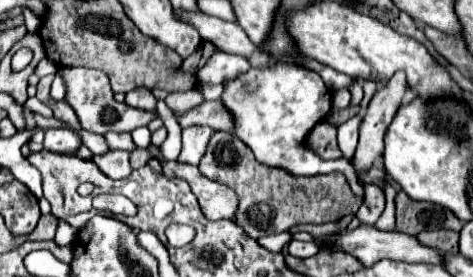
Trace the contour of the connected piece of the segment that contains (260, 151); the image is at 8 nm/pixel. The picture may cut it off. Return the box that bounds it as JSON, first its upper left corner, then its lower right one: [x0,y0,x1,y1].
[221,62,363,197]

